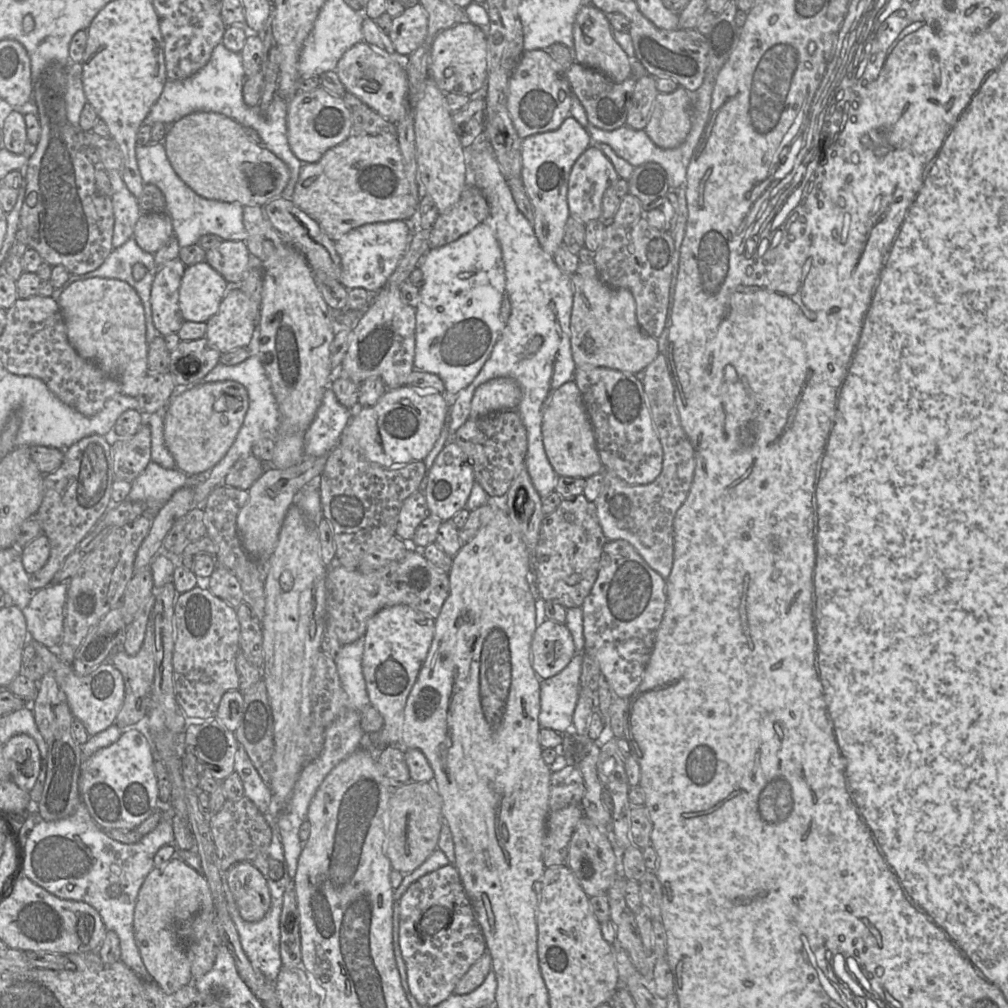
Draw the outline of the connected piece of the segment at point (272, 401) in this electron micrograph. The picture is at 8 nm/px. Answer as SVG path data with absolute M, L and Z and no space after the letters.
M250 355L245 361L237 365L225 365L219 362L204 378L199 380L199 383L204 384L227 380L239 382L246 388L249 405L244 422L235 438L235 441L225 456L206 474L206 480L204 482L198 483L195 486L190 486L194 487L196 507L203 508L204 503L212 490L224 484L225 477L234 463L241 457L251 454L252 448L258 440L262 438L276 438L281 421L278 405L272 391L271 382L268 379L258 356Z

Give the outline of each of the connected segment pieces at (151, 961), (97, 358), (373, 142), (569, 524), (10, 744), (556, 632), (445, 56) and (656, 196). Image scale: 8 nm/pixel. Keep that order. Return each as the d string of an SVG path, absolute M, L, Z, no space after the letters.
M177 856L163 866L153 867L139 890L134 909L134 938L145 968L167 994L193 983L190 958L179 936L179 925L201 912L214 912L214 903L207 880Z
M89 278L85 280L78 280L73 282L69 285L59 296L57 303L60 307L62 312L66 334L70 345L75 349L75 351L84 359L89 360L95 363L101 370L103 370L106 374L114 377L119 385L120 385L120 392L131 396L137 397L139 393L142 391L142 383L149 373L148 371L148 343L146 340L146 322L145 322L145 315L144 315L144 308L141 302L140 297L136 293L135 289L132 288L129 284L124 281L118 279L110 279L110 278Z
M352 133L346 140L328 149L323 154L323 156L319 161L315 163L305 163L301 166L299 172L299 178L295 185L291 201L298 208L300 208L310 217L312 217L315 221L317 221L331 240L337 241L344 234L364 224L388 222L394 220L412 221L412 219L415 217L417 213L421 194L422 194L422 189L419 185L419 179L418 179L418 184L416 185L415 183L409 183L409 181L406 178L402 154L400 152L397 137L395 135L391 135L391 134L370 135L370 134L362 134L362 133Z
M583 493L572 499L562 499L556 510L543 518L532 554L537 597L557 602L566 609L582 607L598 577L602 550L607 541L595 502L587 500Z
M26 734L15 735L4 744L2 754L12 780L20 788L32 790L42 765L34 739Z
M546 619L536 628L531 645L531 665L541 680L561 672L575 655L573 637L566 624Z
M463 22L442 31L432 43L428 75L444 93L486 99L487 38L483 30Z
M654 162L635 167L628 179L628 186L628 194L637 197L644 212L660 208L670 191L665 169Z

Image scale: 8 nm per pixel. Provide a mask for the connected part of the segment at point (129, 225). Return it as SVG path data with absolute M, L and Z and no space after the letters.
M105 170L110 180L114 213L113 248L122 246L133 237L134 227L142 212L137 198L131 194L121 177L121 171Z

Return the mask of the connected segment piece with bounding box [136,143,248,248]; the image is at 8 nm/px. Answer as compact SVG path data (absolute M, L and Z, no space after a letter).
M163 143L136 146L136 159L144 184L157 186L165 196L165 212L171 218L174 235L180 248L196 244L205 234L217 235L222 240L246 242L248 233L243 224L243 206L238 202L209 200L196 194L174 171Z

